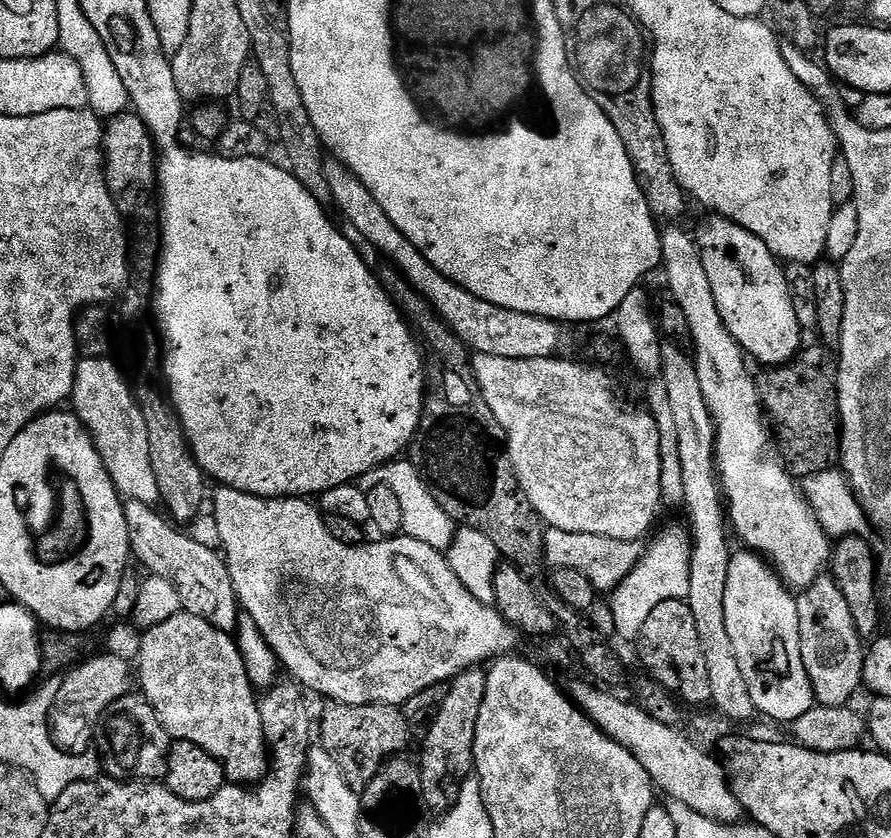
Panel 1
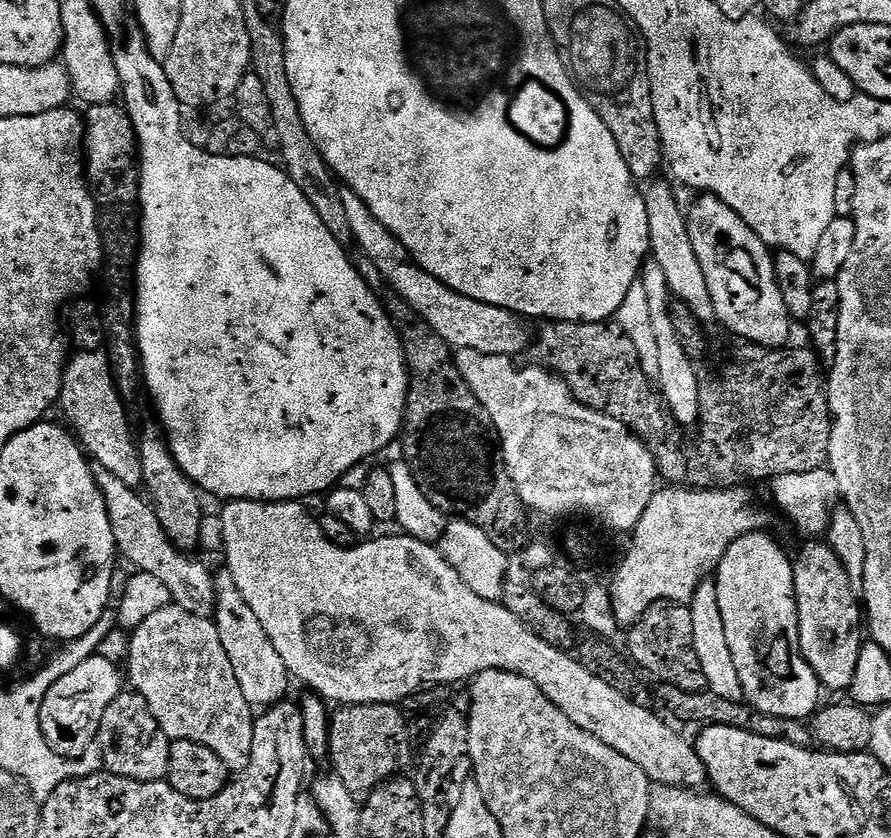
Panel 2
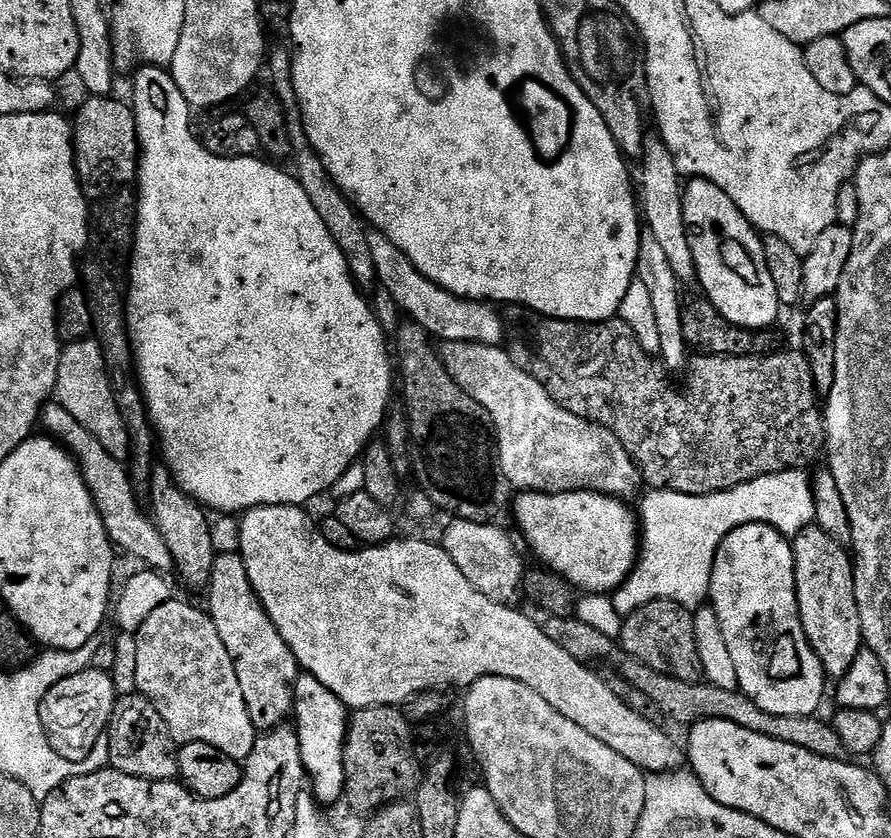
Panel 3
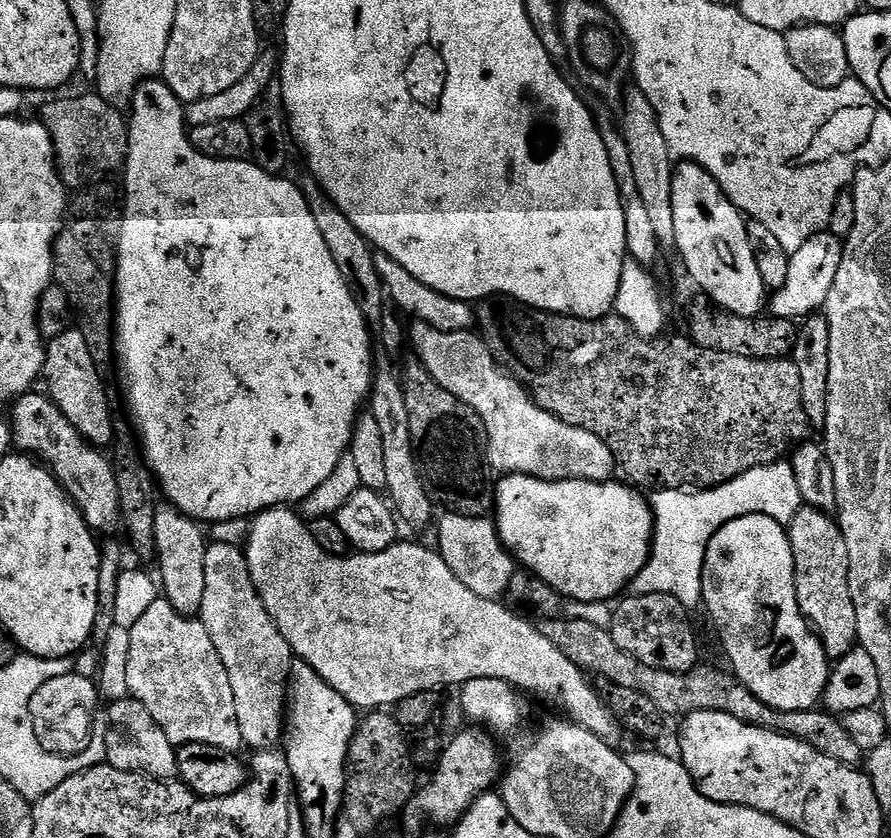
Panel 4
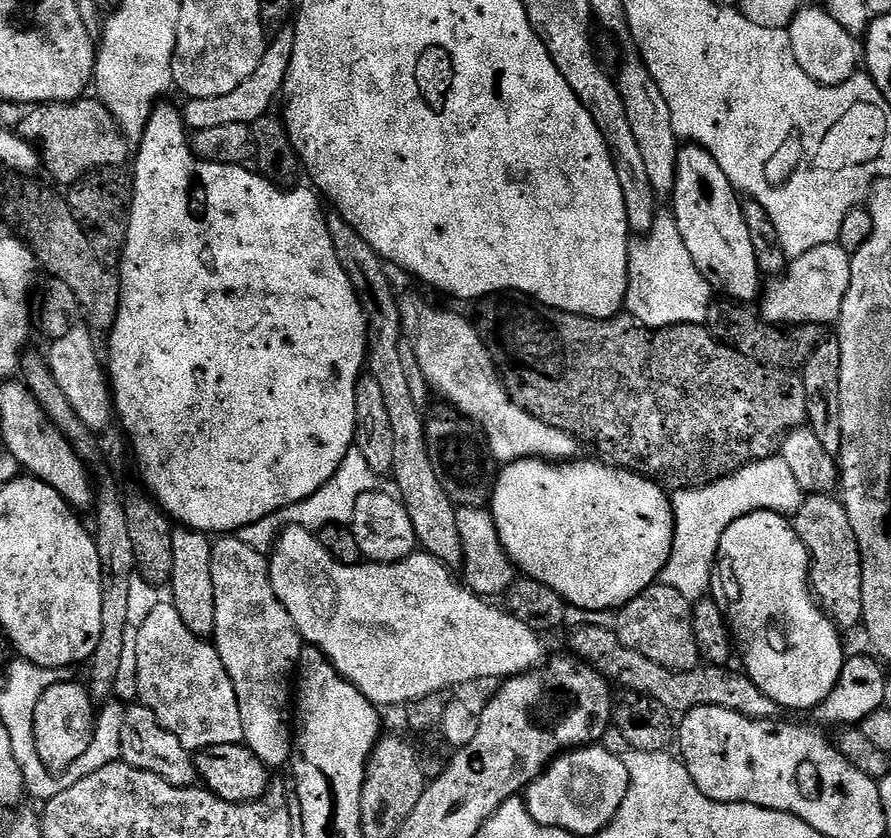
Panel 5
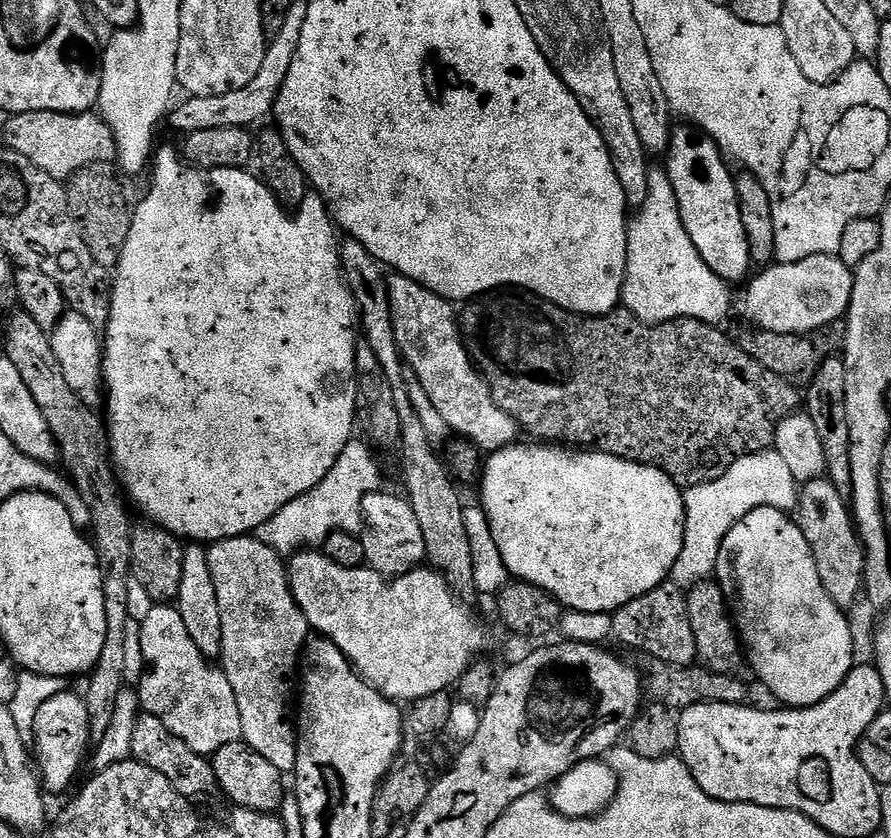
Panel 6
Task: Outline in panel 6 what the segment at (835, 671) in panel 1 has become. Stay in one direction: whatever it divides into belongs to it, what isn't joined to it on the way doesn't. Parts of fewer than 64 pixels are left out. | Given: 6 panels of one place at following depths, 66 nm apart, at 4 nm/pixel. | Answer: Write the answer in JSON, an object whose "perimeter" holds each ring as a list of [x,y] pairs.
{"perimeter":[[[831,479],[811,480],[799,489],[794,519],[799,524],[802,534],[806,534],[806,542],[810,542],[810,550],[814,554],[814,562],[818,566],[818,578],[822,578],[822,586],[826,586],[826,594],[834,598],[838,607],[845,610],[862,596],[864,587],[864,547],[856,534],[856,526],[852,519],[849,501],[835,488]]]}

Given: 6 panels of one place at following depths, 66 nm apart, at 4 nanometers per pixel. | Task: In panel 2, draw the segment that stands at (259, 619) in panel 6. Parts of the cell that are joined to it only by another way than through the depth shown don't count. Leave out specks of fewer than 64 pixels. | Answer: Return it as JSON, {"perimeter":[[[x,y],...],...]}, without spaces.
{"perimeter":[[[227,570],[217,571],[216,577],[216,611],[214,623],[230,662],[234,666],[234,674],[238,674],[238,682],[242,686],[242,694],[246,694],[246,702],[253,709],[263,710],[279,704],[288,692],[290,673],[286,662],[282,662],[282,654],[274,650],[274,642],[262,630],[262,622],[258,622],[258,614],[250,610],[246,598],[236,585],[235,578]]]}

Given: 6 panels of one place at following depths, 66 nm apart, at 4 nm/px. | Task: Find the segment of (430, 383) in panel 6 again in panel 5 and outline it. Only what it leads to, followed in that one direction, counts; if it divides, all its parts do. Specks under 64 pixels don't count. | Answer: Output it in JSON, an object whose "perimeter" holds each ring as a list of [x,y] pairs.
{"perimeter":[[[420,296],[399,297],[400,326],[403,335],[412,343],[412,352],[416,355],[416,364],[420,372],[449,400],[451,407],[462,416],[467,416],[477,425],[486,437],[486,447],[493,461],[501,465],[511,464],[513,460],[530,460],[543,458],[549,462],[571,462],[581,455],[581,441],[566,434],[562,430],[552,428],[546,422],[534,418],[522,406],[512,401],[512,395],[504,388],[504,382],[496,370],[496,361],[493,360],[488,345],[484,342],[475,323],[472,324],[464,316],[456,312],[443,312],[432,304],[427,304]]]}

